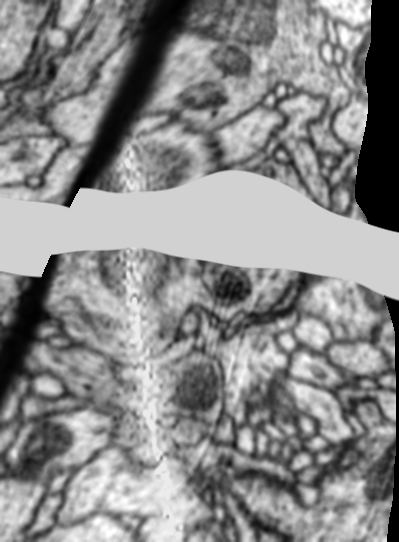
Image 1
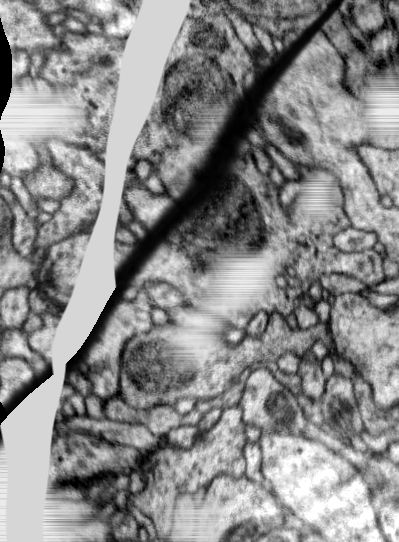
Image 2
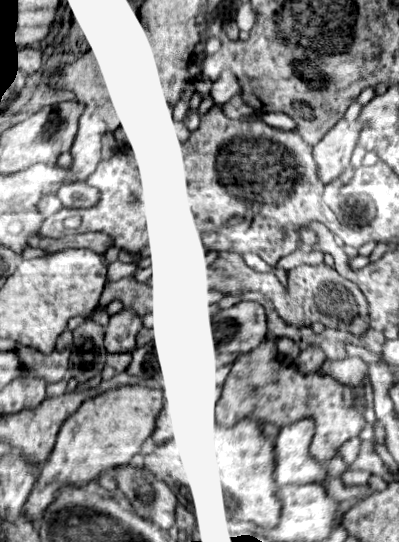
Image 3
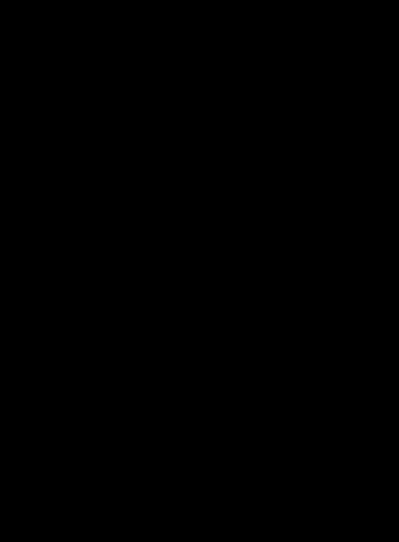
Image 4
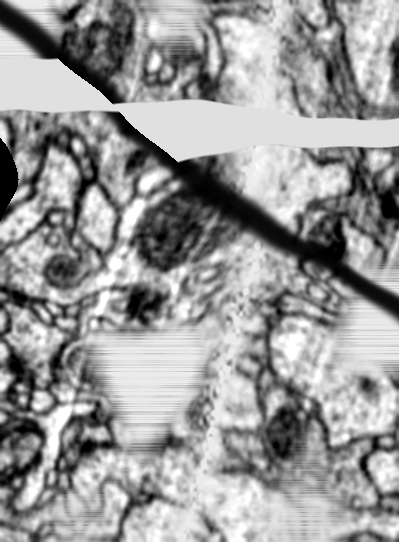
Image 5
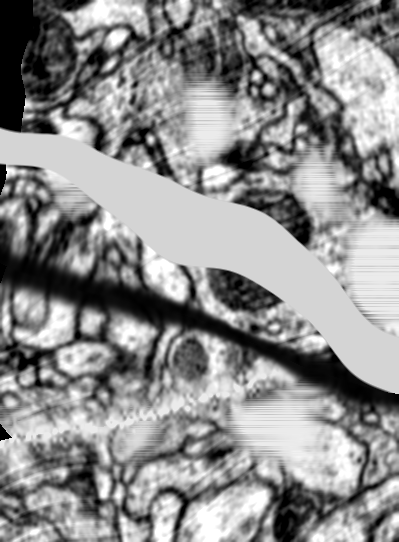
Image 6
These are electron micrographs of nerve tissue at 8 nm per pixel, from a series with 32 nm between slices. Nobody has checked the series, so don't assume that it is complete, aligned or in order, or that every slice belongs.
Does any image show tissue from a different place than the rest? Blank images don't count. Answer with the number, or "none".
none

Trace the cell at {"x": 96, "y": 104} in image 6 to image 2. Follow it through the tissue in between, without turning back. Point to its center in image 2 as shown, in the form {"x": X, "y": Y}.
{"x": 186, "y": 101}

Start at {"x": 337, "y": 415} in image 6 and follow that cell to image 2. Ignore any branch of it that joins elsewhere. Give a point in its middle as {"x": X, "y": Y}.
{"x": 312, "y": 412}

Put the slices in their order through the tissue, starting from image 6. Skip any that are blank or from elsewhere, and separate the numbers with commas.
6, 5, 3, 1, 2

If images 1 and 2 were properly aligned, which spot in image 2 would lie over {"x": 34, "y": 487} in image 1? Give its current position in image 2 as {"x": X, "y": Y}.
{"x": 272, "y": 437}

